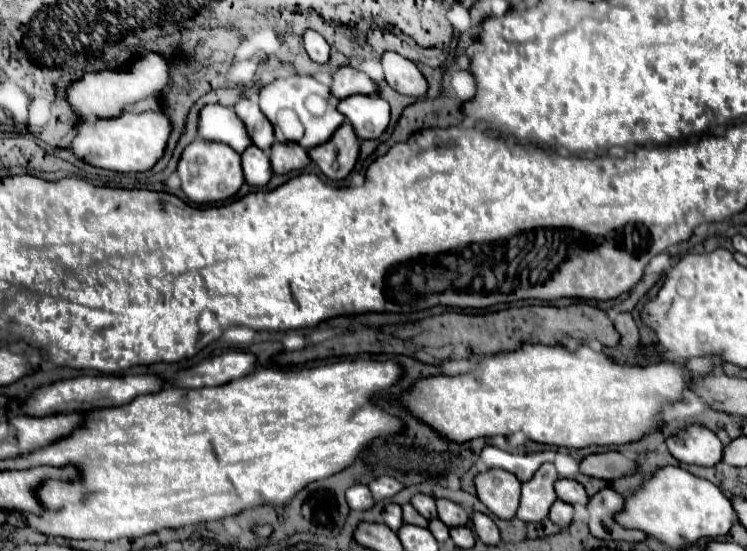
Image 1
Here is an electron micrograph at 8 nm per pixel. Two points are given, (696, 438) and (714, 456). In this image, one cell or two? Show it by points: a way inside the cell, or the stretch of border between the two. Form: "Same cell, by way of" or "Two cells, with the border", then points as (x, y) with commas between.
Same cell, by way of (706, 449)

